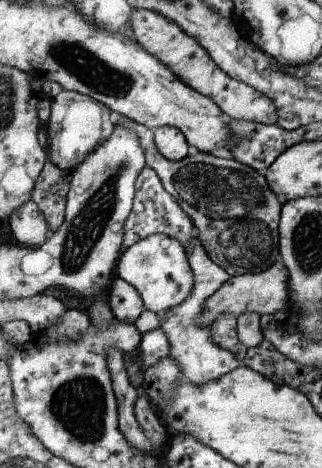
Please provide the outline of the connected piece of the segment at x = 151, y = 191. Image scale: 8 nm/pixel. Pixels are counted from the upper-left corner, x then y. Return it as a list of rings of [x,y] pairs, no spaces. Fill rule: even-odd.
[[[145,166],[141,170],[141,174],[137,176],[137,182],[135,182],[135,190],[137,192],[135,192],[133,210],[123,224],[123,232],[125,232],[123,246],[125,248],[133,246],[139,240],[143,240],[152,234],[166,234],[169,238],[175,238],[187,250],[191,246],[191,240],[196,237],[193,221],[179,207],[175,198],[165,190],[161,179],[152,168]]]

